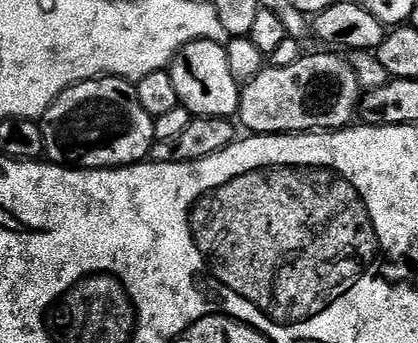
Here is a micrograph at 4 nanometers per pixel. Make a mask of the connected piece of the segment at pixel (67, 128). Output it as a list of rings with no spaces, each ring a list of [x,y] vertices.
[[[101,76],[94,80],[83,80],[65,90],[42,117],[44,130],[44,151],[53,164],[74,168],[126,168],[149,159],[154,134],[155,119],[138,102],[136,85],[133,81],[122,80],[119,76]]]

